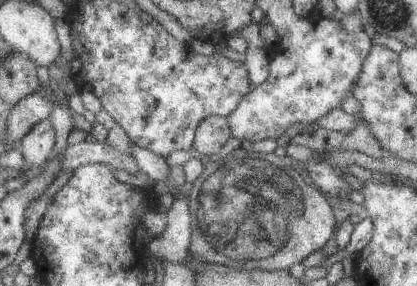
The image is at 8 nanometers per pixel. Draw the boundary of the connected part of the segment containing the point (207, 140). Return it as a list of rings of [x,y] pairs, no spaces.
[[[212,116],[205,119],[197,129],[194,148],[198,156],[207,158],[210,155],[218,155],[221,149],[229,143],[233,136],[228,117]]]

